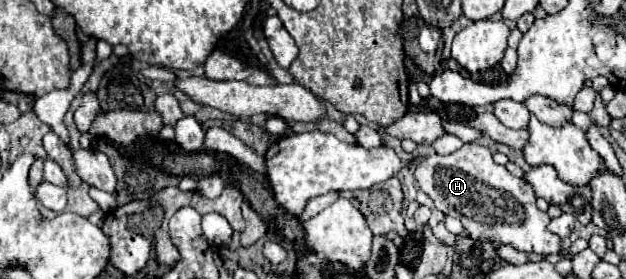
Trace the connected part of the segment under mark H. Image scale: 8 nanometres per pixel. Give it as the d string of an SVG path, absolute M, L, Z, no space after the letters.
M464 144L458 152L454 152L450 156L440 156L440 154L428 156L416 166L414 174L416 174L418 182L420 182L420 188L434 200L436 208L440 212L444 212L446 216L460 218L460 222L468 230L470 238L476 238L480 242L492 242L494 246L510 244L516 250L522 250L522 252L528 252L528 254L534 252L534 254L548 256L548 254L566 252L566 248L562 248L562 238L552 234L552 232L548 232L546 226L550 222L550 216L536 208L536 196L534 196L532 186L528 186L526 180L512 176L506 170L506 166L494 164L492 154L490 154L490 150L486 146Z

